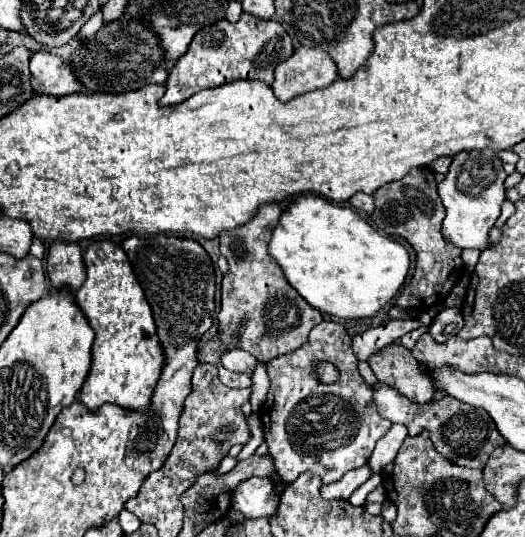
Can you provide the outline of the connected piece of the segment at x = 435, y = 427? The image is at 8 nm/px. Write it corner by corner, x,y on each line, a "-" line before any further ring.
379,382
373,386
373,400
377,404
377,412
391,422
405,424
409,436
417,436
423,428
429,430
437,452
453,460
455,464
481,470
487,464
491,452
505,444
505,438
499,434
491,416
483,408
475,408
461,400
453,400
453,396
445,396
437,402
417,404
413,400
407,400
407,396
401,396
397,390
389,388
387,384

